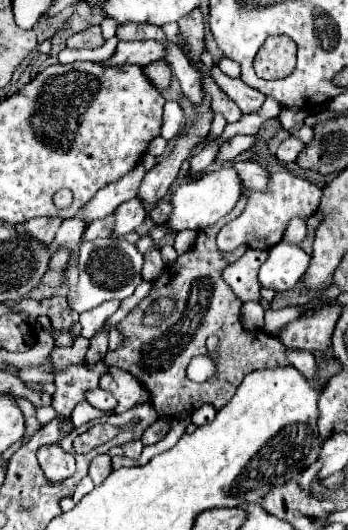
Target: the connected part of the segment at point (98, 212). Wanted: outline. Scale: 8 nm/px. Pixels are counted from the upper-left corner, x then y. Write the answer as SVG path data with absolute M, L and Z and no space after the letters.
M142 161L134 171L126 173L120 181L106 185L106 189L100 189L84 207L82 207L82 217L86 223L92 223L96 219L104 219L106 215L112 215L116 207L124 201L130 201L136 197L140 181L144 177L144 165Z

